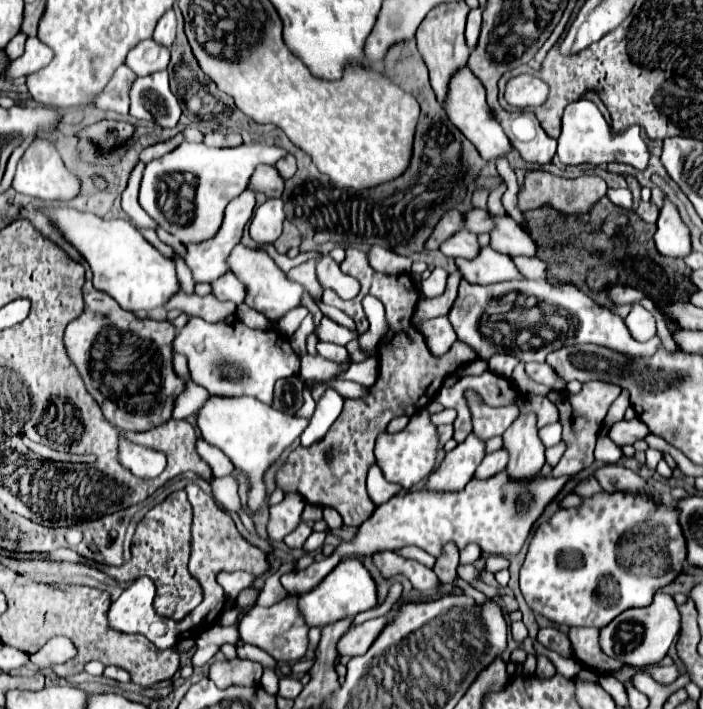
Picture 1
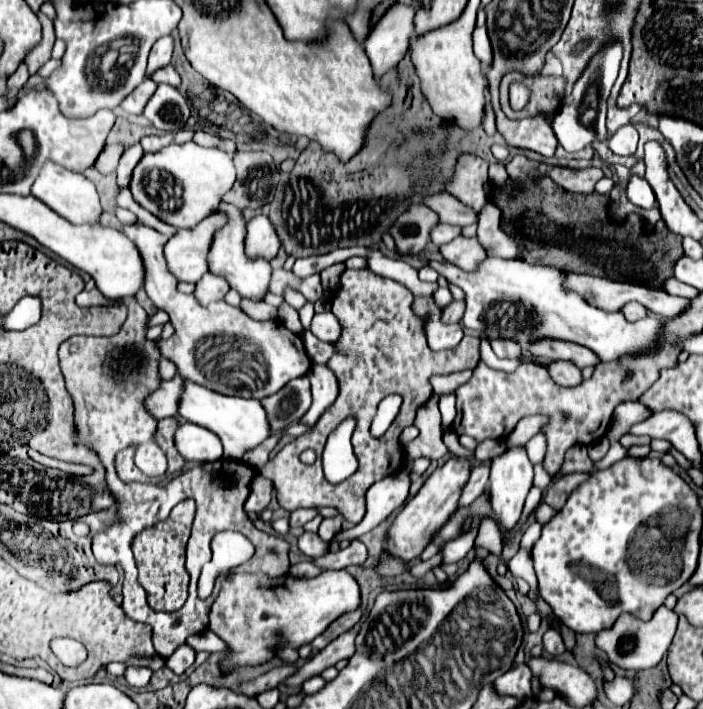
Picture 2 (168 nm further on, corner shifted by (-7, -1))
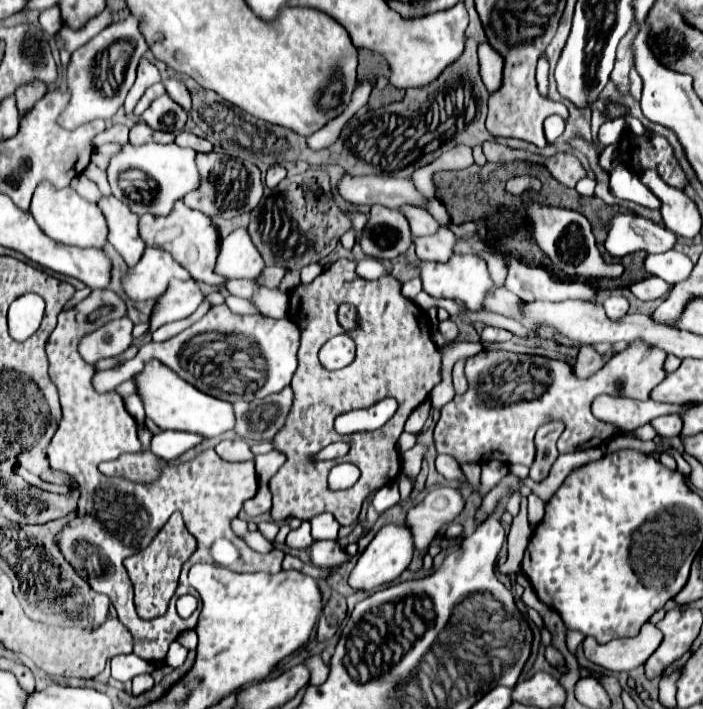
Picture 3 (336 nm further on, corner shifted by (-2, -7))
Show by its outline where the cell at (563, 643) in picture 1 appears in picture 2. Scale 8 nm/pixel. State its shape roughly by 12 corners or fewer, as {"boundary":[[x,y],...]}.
{"boundary":[[549,629],[543,635],[543,647],[549,655],[559,657],[565,643],[559,631]]}

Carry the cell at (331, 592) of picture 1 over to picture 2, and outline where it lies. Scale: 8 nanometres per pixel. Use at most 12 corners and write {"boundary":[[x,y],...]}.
{"boundary":[[347,571],[237,573],[209,629],[235,665],[273,657],[275,633],[311,643],[361,607]]}

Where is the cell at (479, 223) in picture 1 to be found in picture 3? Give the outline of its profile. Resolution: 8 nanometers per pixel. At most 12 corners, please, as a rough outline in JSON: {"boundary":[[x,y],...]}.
{"boundary":[[344,173],[338,195],[354,205],[422,205],[410,179]]}

